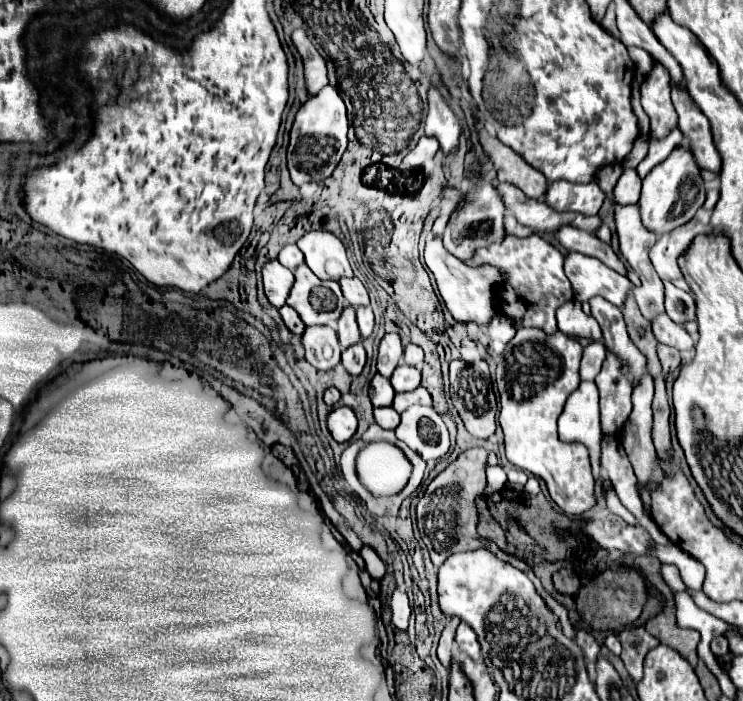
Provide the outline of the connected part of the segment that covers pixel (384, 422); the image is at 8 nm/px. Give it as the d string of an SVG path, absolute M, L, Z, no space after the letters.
M374 408L374 418L386 430L394 430L400 424L400 414L394 408Z

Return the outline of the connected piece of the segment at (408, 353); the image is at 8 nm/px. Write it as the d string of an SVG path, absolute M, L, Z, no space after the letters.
M408 344L404 348L404 362L410 364L410 366L416 366L416 368L422 368L422 362L424 362L424 350L416 344Z

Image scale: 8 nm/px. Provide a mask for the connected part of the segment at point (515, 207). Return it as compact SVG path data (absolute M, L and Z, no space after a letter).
M496 182L496 188L500 190L504 198L504 206L516 216L518 222L530 226L536 232L556 232L560 224L572 224L576 228L584 228L594 232L602 222L598 216L586 218L582 214L560 214L552 210L548 204L540 200L532 200L524 196L518 186L508 184L508 182Z

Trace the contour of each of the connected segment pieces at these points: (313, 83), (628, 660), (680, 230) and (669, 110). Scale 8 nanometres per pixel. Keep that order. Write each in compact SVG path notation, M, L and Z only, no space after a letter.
M302 28L294 30L292 34L292 42L304 62L304 80L306 80L306 90L310 96L318 94L326 84L326 60L322 58L320 50L314 46L314 42L310 42L306 38L306 32Z
M628 628L618 634L622 642L622 662L628 670L628 674L638 682L642 678L642 660L648 654L648 650L656 648L660 642L650 636L644 628Z
M692 218L688 224L674 228L670 234L662 234L654 248L650 250L650 260L662 280L678 280L682 278L682 270L678 266L678 260L682 254L686 254L686 248L690 248L692 240L696 236L712 236L714 230L700 222L698 218Z
M656 64L642 84L642 106L650 118L650 136L666 138L678 126L678 114L670 98L670 76Z

